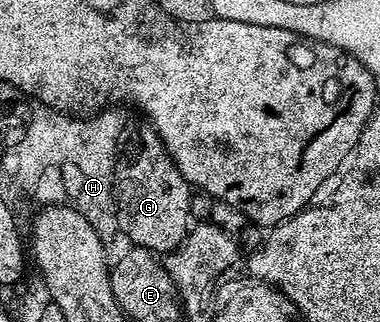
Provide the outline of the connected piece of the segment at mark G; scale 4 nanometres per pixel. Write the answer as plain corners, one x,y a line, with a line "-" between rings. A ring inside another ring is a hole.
148,131
131,132
129,145
126,146
125,155
121,158
121,165
118,167
118,185
120,186
121,226
132,235
133,239
137,239
137,246
142,246
157,256
164,256
163,254
168,250
180,251
191,229
191,221
189,222
191,187
183,172
179,172
175,160
167,152
161,138
153,137
153,134

